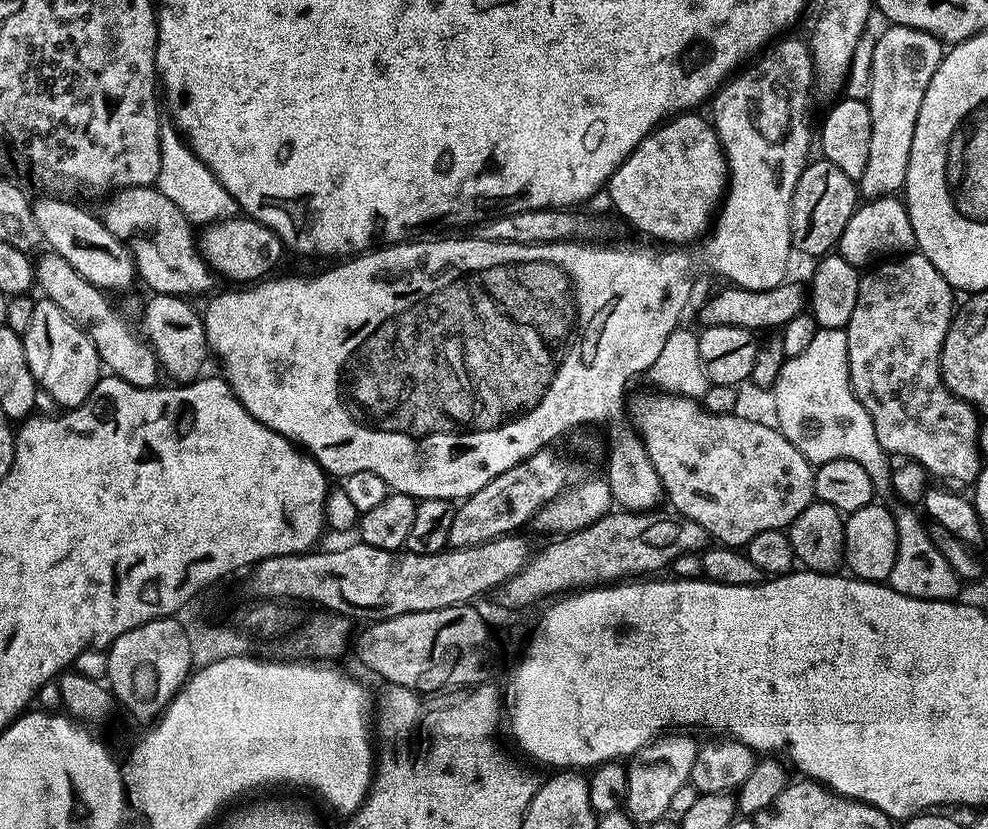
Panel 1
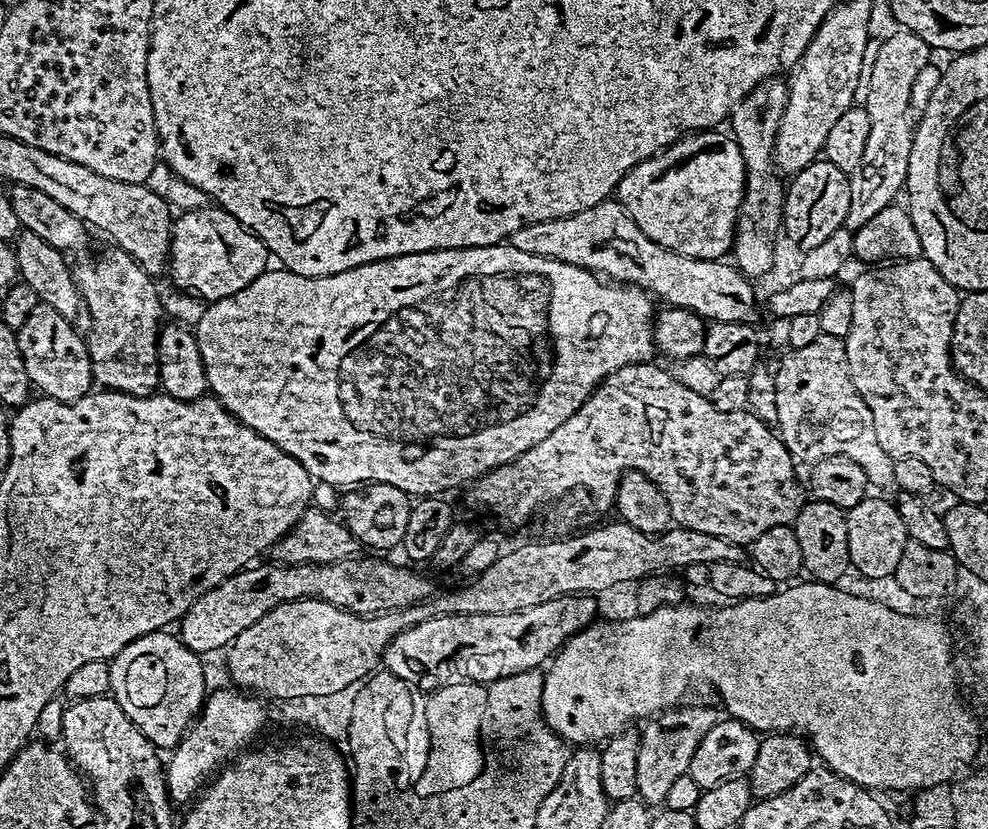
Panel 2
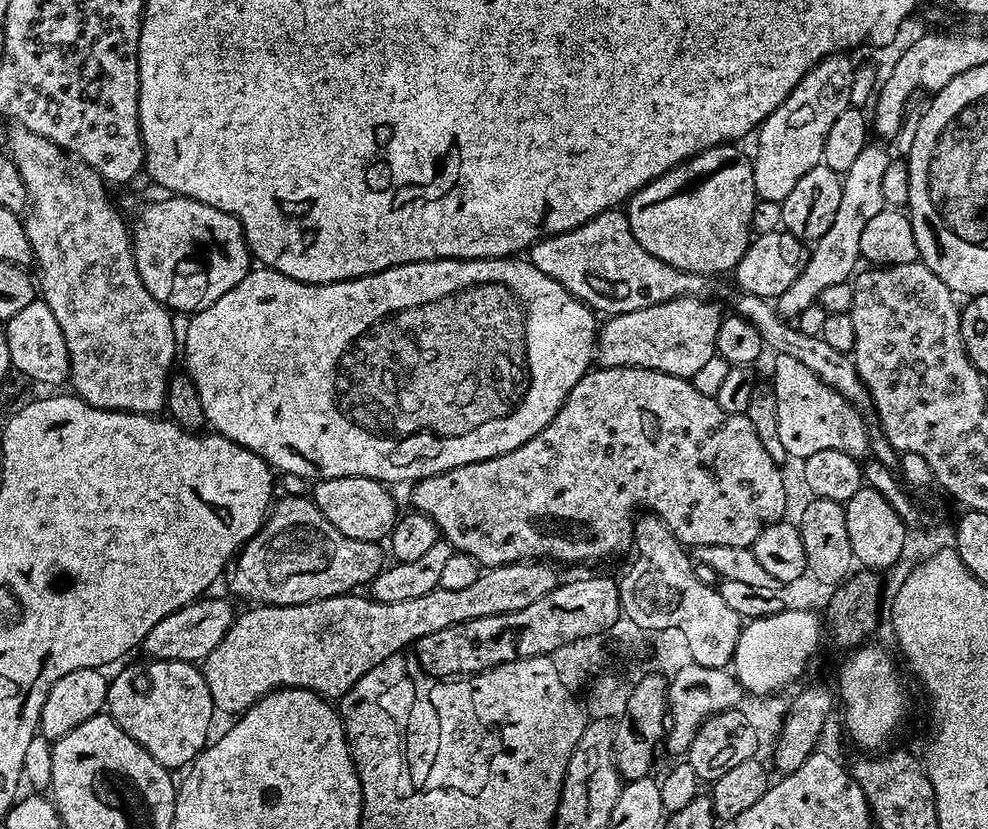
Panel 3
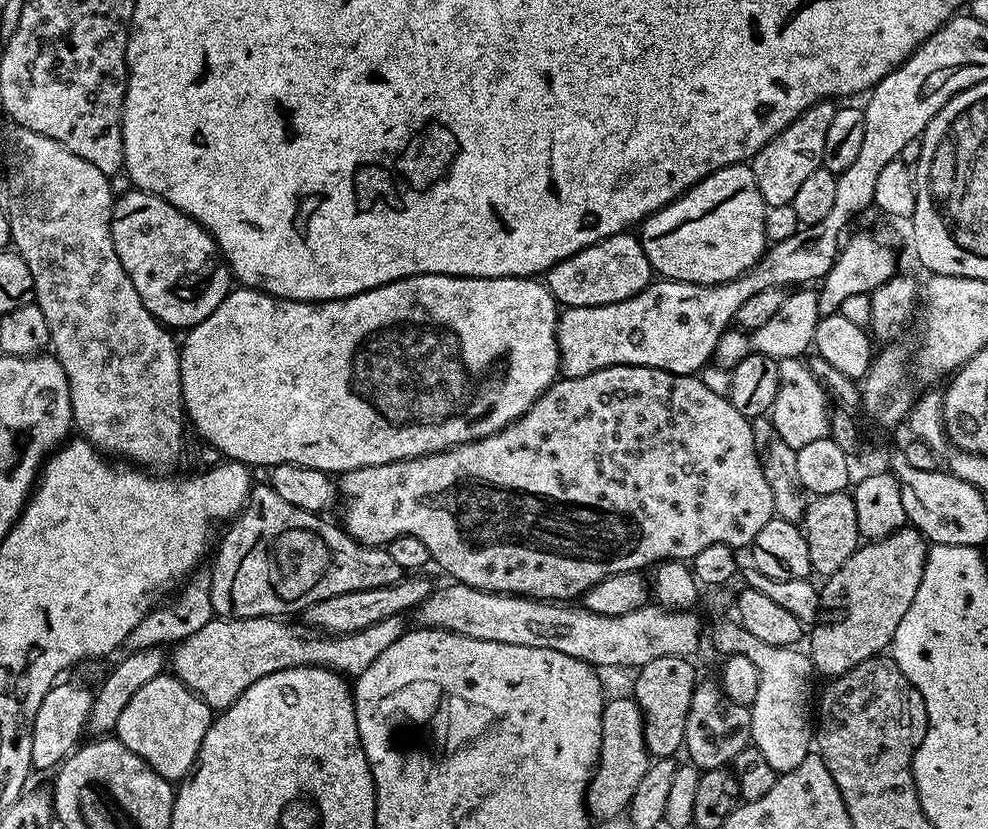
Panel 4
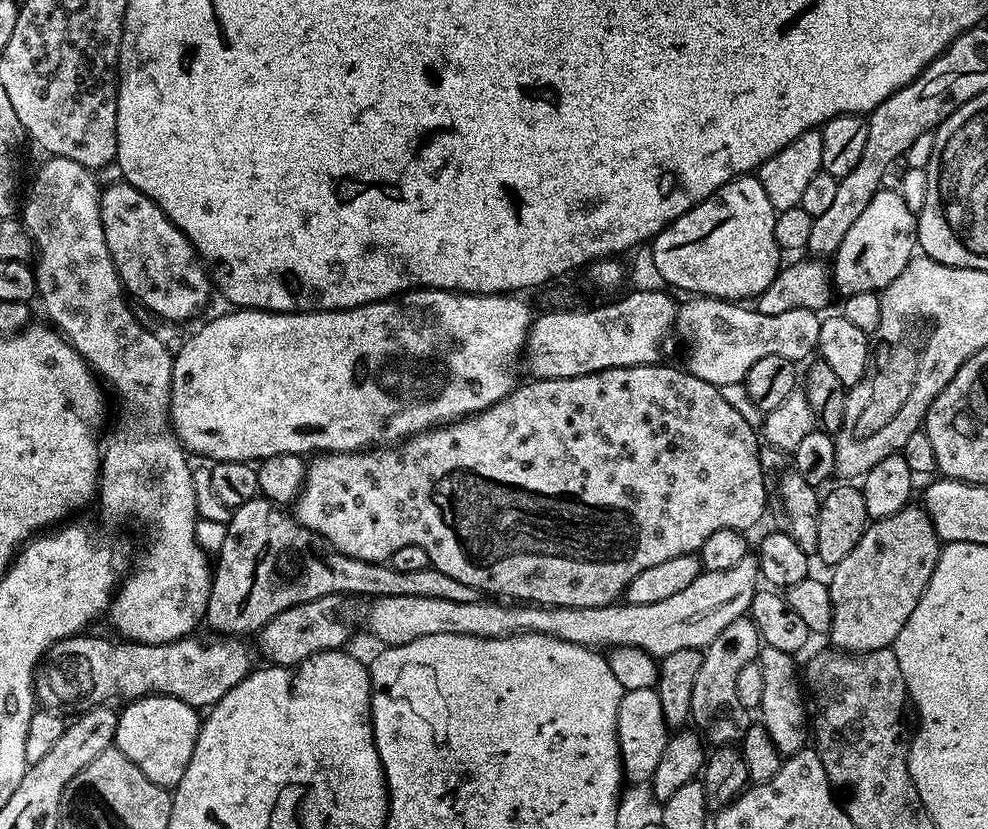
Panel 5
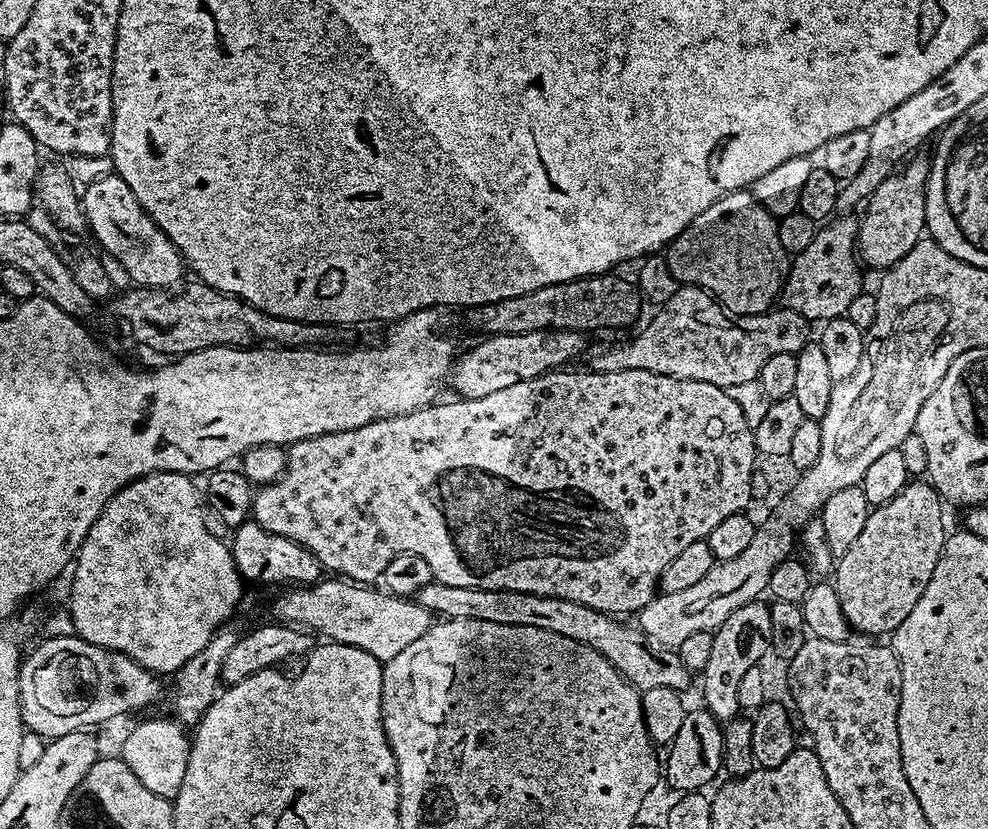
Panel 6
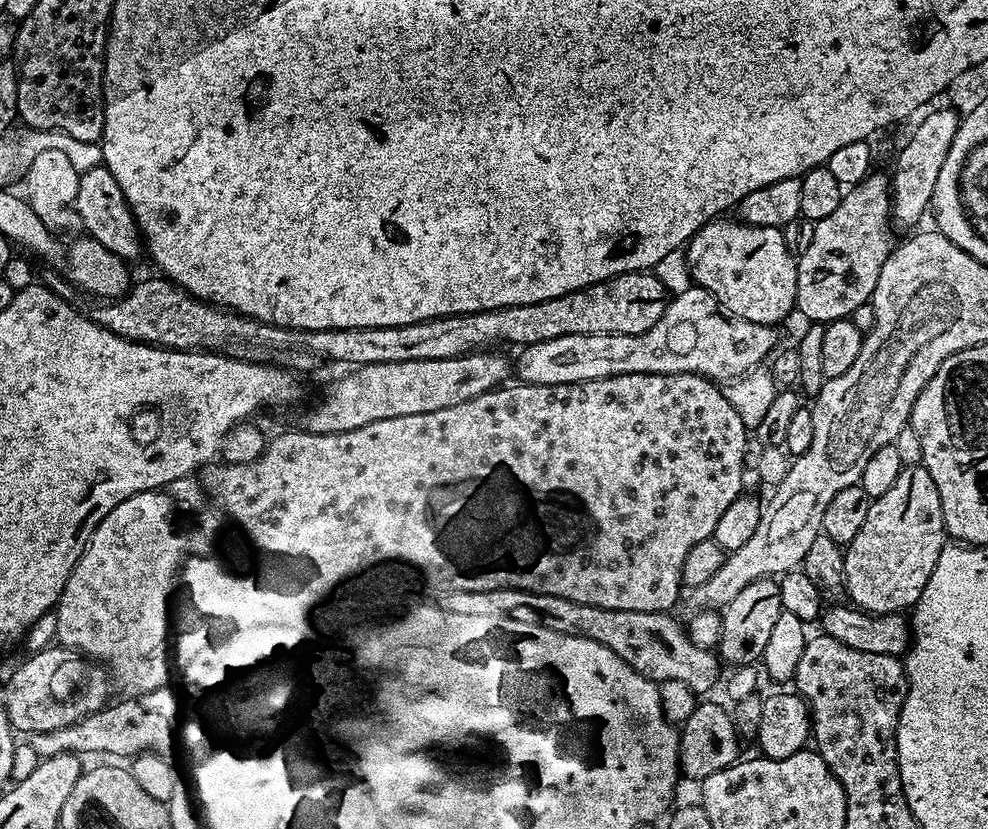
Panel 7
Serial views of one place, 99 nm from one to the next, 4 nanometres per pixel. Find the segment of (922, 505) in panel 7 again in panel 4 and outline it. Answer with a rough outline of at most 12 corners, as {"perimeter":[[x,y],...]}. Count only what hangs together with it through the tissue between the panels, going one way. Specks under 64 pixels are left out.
{"perimeter":[[905,526],[823,581],[821,677],[891,645],[928,561]]}

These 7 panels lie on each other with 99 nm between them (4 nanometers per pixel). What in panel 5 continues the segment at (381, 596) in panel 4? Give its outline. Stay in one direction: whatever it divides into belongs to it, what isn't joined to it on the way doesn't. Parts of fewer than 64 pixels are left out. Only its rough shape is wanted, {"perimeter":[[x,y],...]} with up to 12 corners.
{"perimeter":[[335,599],[282,610],[260,629],[269,665],[295,669],[345,647]]}

